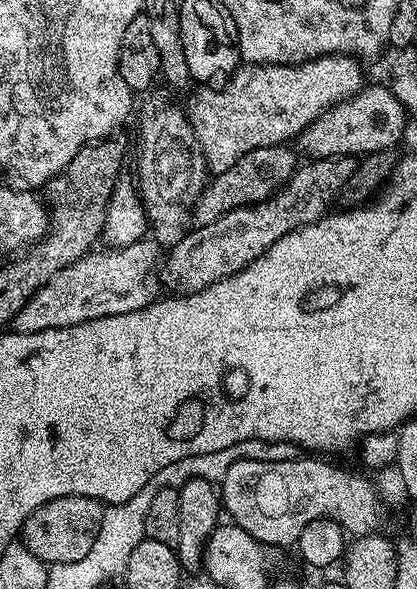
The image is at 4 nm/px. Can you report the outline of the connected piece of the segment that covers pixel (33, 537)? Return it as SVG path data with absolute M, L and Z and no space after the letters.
M87 496L56 498L40 506L22 523L21 543L47 566L80 562L80 558L84 558L88 550L92 550L92 542L96 542L96 534L100 534L103 511L104 505L101 502Z

